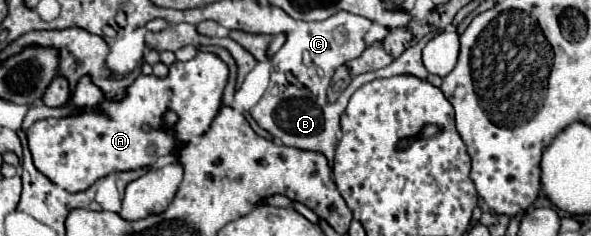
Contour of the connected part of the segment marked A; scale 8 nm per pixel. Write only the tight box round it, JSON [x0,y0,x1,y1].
[26,52,228,192]

